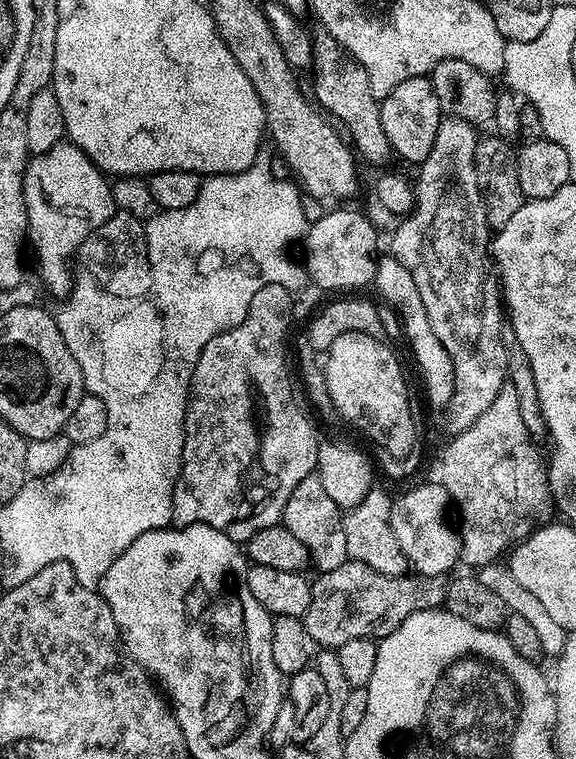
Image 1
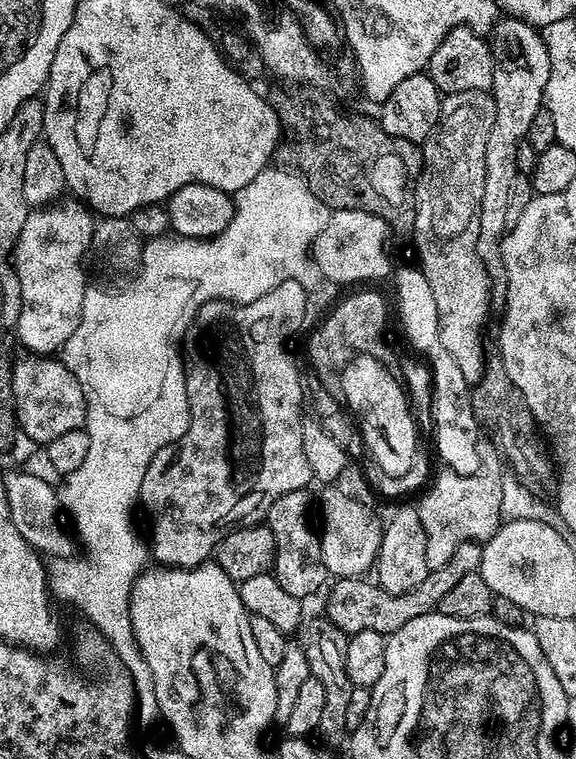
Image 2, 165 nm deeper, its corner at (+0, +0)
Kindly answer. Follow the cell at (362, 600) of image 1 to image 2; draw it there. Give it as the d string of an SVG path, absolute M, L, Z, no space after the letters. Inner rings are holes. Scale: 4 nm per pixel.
M469 542L458 546L446 566L431 569L428 577L420 582L416 589L408 593L388 593L376 582L367 584L364 578L340 578L335 581L332 593L328 596L326 619L334 622L338 630L349 634L358 630L378 630L385 634L396 632L413 618L422 618L422 614L435 612L440 607L442 598L466 574L480 571L482 547L479 543Z

